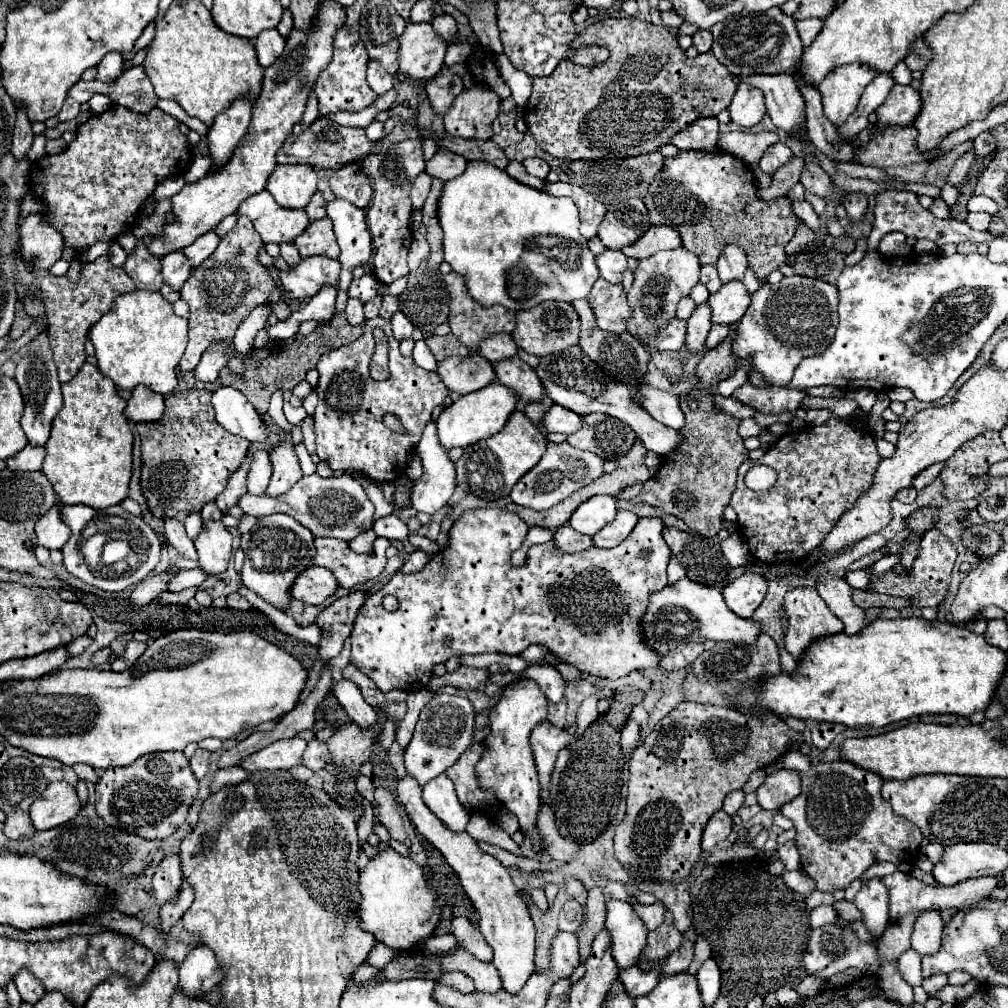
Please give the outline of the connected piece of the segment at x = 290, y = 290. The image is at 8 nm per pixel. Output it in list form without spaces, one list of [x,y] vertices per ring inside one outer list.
[[[316,255],[302,259],[300,265],[292,267],[290,273],[280,273],[280,281],[284,285],[286,297],[306,299],[326,285],[334,287],[338,283],[340,271],[342,265],[338,259]]]

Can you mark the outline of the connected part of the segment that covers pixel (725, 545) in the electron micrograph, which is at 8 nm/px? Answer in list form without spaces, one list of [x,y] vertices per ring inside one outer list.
[[[732,533],[730,537],[726,537],[722,543],[720,543],[720,549],[722,549],[722,555],[728,559],[728,563],[732,567],[740,567],[740,565],[746,565],[748,561],[748,545],[746,541],[740,537],[740,533]]]

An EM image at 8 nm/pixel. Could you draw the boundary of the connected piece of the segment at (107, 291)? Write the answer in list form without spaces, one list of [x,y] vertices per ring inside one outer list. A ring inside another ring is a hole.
[[[98,257],[92,263],[86,263],[80,273],[80,281],[72,283],[64,275],[54,277],[46,275],[42,279],[42,301],[46,305],[46,317],[48,317],[48,337],[54,351],[54,363],[58,367],[58,377],[62,383],[70,381],[80,365],[86,361],[84,353],[84,339],[86,331],[90,329],[90,323],[96,323],[104,313],[110,311],[112,301],[122,293],[132,293],[136,289],[134,281],[128,277],[128,273],[120,267],[114,267],[108,257]]]

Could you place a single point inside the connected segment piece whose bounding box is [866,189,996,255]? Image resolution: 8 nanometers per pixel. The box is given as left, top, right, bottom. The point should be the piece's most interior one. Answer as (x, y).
(900, 211)

